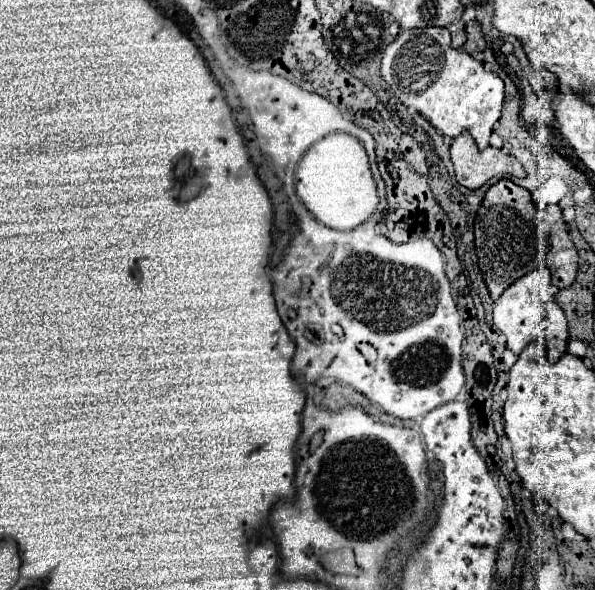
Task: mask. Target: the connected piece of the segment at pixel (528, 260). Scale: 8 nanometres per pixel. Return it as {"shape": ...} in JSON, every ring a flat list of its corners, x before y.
{"shape":[[509,179,491,185,475,217,475,249,479,269,493,299,497,299,513,281,537,265,549,267,555,287,569,287,577,275,579,253,569,239,567,223,563,221,559,205,537,209,531,193]]}

